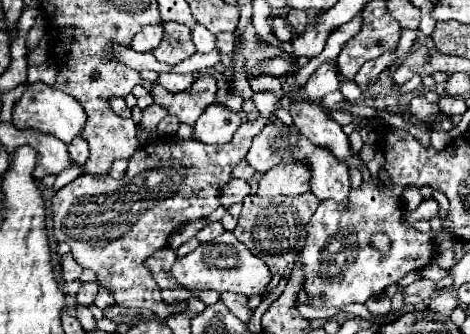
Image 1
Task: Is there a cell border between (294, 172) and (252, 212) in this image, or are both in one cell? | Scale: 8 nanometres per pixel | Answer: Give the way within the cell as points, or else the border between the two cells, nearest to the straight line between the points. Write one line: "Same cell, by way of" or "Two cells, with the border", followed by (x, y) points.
Two cells, with the border (257, 194), (261, 197), (268, 198), (278, 196), (289, 196), (295, 198), (296, 196), (307, 194), (308, 192), (310, 192)

